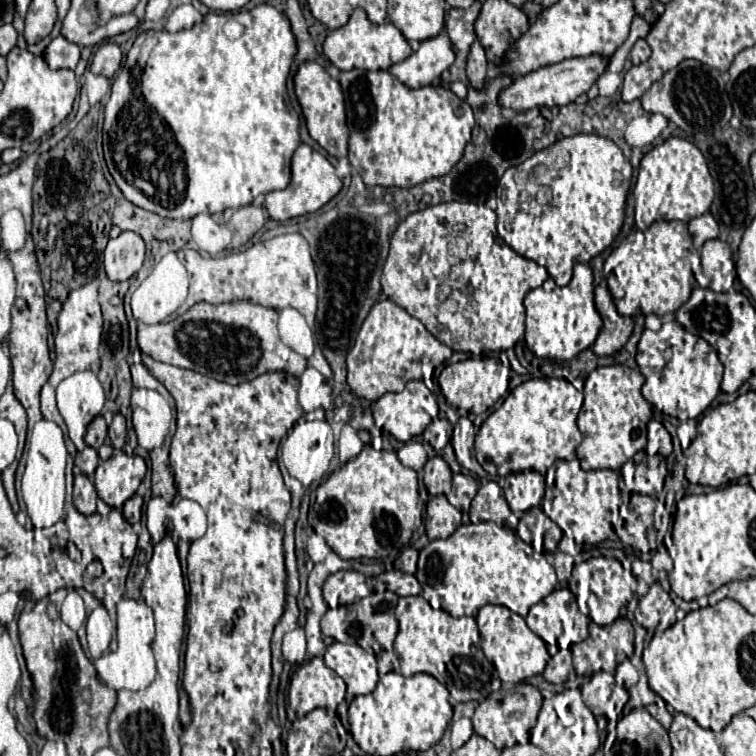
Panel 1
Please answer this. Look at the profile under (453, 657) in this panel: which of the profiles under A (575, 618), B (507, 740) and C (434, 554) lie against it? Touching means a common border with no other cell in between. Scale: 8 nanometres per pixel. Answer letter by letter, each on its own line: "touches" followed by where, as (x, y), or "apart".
A: apart
B: touches (484, 698)
C: touches (458, 617)

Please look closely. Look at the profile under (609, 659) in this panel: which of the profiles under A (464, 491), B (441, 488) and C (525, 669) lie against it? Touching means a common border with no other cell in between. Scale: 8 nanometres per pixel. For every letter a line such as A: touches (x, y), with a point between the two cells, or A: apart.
A: apart
B: apart
C: apart

